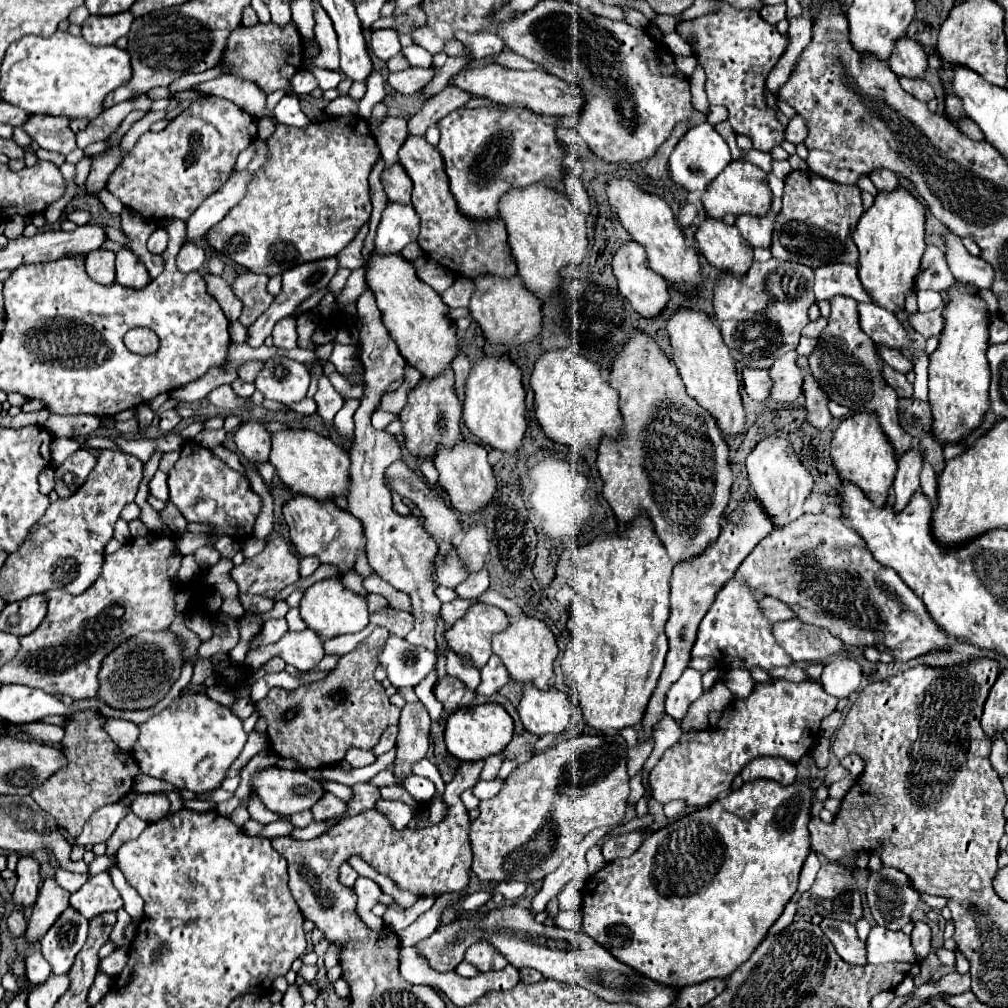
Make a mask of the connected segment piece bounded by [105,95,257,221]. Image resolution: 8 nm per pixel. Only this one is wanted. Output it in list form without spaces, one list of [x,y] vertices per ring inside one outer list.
[[[205,97],[199,101],[199,109],[187,109],[179,117],[175,117],[167,129],[159,133],[145,133],[137,139],[135,147],[127,153],[127,157],[121,161],[121,165],[113,171],[113,175],[107,181],[107,191],[115,195],[127,209],[137,211],[141,217],[151,221],[161,221],[165,217],[175,217],[187,221],[191,213],[209,197],[209,193],[215,193],[219,185],[225,183],[225,177],[235,167],[237,155],[257,137],[257,119],[251,117],[247,111],[239,109],[235,103],[221,99],[221,97]]]

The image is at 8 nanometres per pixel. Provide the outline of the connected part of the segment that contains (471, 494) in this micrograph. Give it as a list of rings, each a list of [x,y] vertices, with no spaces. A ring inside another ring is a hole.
[[[461,441],[461,445],[455,445],[453,449],[441,449],[437,453],[437,461],[433,461],[439,471],[439,483],[447,491],[451,505],[461,511],[463,515],[473,515],[483,511],[497,491],[497,481],[493,475],[493,469],[487,461],[487,449],[477,443]]]

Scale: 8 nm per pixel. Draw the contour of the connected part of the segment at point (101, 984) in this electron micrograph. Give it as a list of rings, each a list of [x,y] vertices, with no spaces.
[[[99,973],[97,977],[95,977],[95,983],[93,983],[93,987],[89,989],[89,995],[87,995],[87,1005],[89,1007],[95,1007],[97,1003],[99,1003],[99,999],[109,991],[109,985],[113,983],[113,979],[109,979],[109,975],[105,975],[105,973]]]

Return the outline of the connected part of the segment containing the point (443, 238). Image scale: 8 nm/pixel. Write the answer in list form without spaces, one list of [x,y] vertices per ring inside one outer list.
[[[409,135],[399,149],[399,165],[413,181],[413,209],[421,219],[419,245],[425,255],[435,259],[445,269],[459,273],[463,277],[475,279],[479,275],[513,277],[517,271],[515,259],[511,257],[511,247],[507,241],[507,229],[501,219],[493,221],[473,221],[461,215],[455,207],[453,195],[449,195],[449,183],[445,177],[445,165],[439,151],[427,143],[425,137]]]

